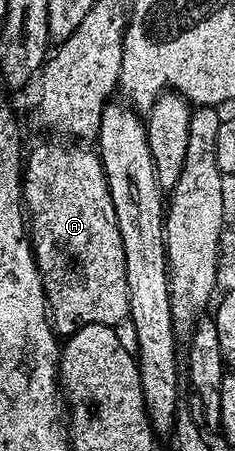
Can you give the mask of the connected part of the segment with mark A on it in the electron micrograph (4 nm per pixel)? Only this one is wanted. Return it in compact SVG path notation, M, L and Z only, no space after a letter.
M50 139L54 141L42 141L34 150L29 150L24 161L24 172L22 174L22 204L28 214L28 236L34 251L34 260L38 262L38 272L42 275L42 285L46 289L46 307L48 320L58 335L69 335L75 333L85 325L108 325L115 326L121 321L127 320L130 315L128 307L128 275L124 275L124 243L120 239L120 227L116 223L116 211L112 207L112 195L108 189L102 160L93 148L85 149L82 143L67 143L62 139Z

